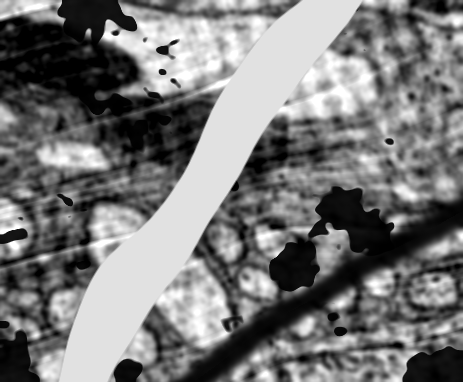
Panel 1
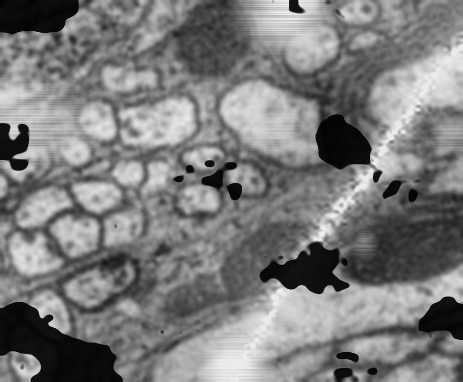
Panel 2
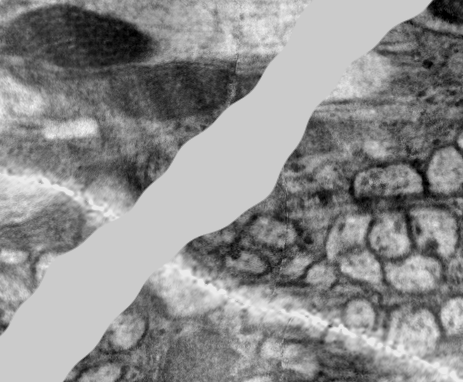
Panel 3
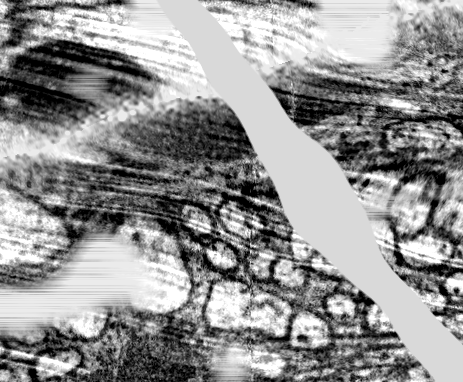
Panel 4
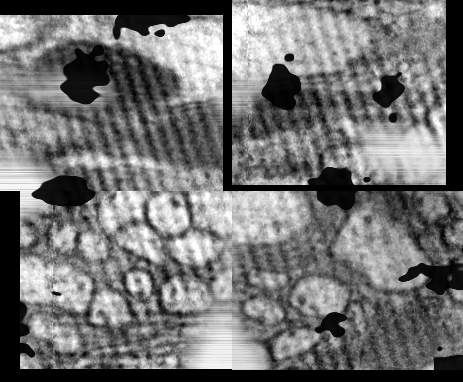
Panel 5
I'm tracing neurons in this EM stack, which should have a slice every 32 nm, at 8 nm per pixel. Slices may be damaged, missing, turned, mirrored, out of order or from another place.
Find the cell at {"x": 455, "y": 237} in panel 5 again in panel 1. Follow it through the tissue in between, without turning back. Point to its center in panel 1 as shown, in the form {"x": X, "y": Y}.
{"x": 255, "y": 281}

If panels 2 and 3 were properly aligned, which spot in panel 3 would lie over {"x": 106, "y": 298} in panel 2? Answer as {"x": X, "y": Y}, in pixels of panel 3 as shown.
{"x": 389, "y": 165}

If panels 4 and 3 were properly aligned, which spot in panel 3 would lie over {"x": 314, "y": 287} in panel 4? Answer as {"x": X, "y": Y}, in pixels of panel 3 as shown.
{"x": 339, "y": 292}

